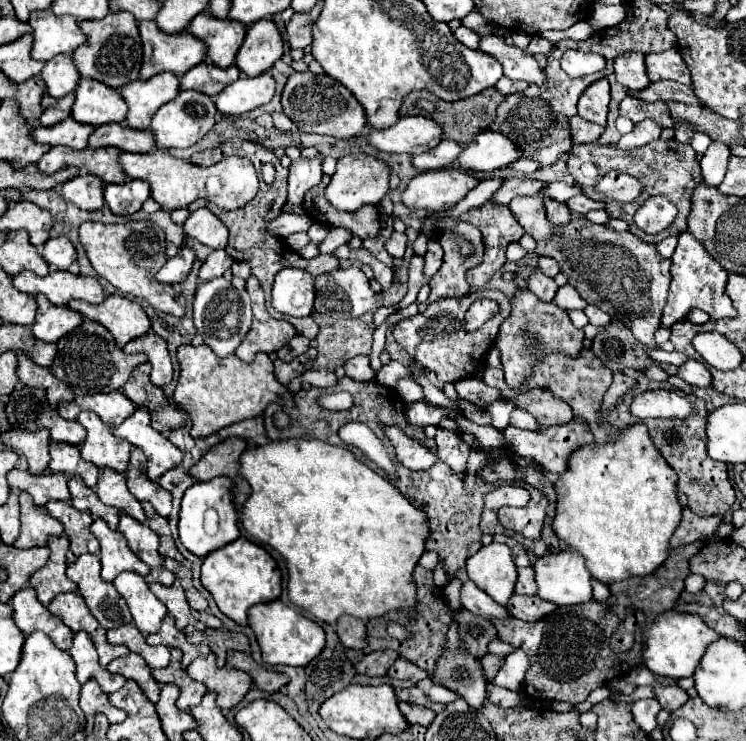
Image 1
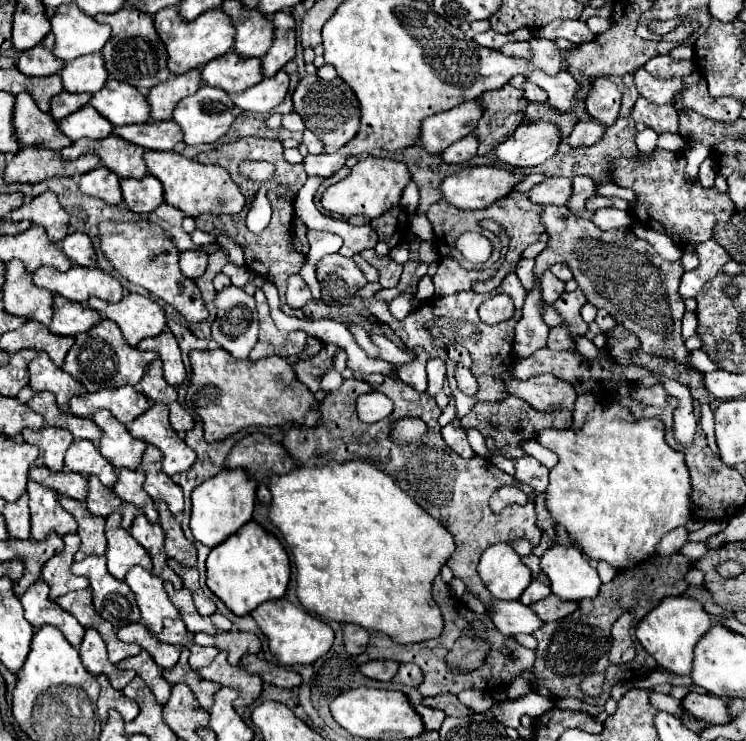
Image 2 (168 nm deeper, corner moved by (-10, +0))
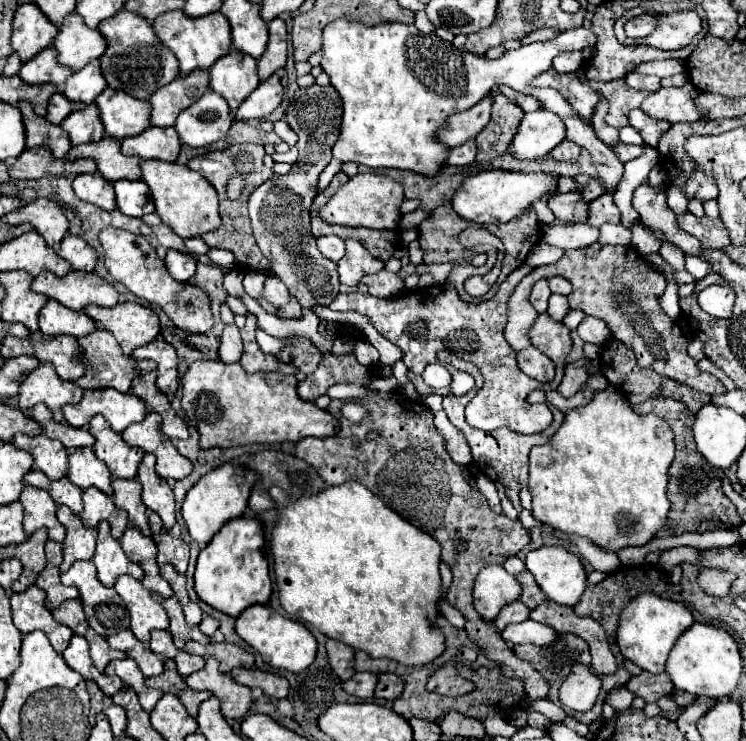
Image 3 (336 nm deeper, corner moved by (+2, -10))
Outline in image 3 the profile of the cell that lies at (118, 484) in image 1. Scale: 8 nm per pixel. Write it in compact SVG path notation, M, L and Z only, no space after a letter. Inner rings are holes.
M130 478L130 480L112 480L112 488L114 488L114 504L120 510L128 512L130 524L140 528L142 534L150 534L150 526L148 526L148 518L146 518L146 506L140 500L140 482Z

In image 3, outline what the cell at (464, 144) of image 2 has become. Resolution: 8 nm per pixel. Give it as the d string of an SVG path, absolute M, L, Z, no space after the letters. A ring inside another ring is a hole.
M470 140L462 146L450 148L450 154L446 158L446 166L468 166L474 162L474 158L476 158L476 144L474 144L474 140Z

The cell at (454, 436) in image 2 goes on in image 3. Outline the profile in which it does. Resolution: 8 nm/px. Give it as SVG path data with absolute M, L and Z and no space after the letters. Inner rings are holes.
M444 410L434 414L434 426L444 436L444 446L446 446L446 452L450 454L450 458L456 464L464 464L464 466L470 464L472 462L470 448L468 448L464 436L460 436L460 432L456 432L456 428L450 424L450 420L448 420Z

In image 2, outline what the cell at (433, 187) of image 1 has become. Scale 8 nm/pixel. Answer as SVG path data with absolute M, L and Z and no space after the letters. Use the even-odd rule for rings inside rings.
M474 166L450 174L442 182L440 190L444 200L448 200L452 206L460 210L478 210L492 206L492 202L500 198L506 198L522 180L522 174L514 174L504 168Z

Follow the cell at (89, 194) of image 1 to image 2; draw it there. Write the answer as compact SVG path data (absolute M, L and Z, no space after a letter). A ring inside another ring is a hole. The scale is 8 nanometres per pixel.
M98 166L92 172L86 172L80 176L80 190L88 196L100 198L108 204L120 204L122 202L122 190L120 190L120 178L108 170L106 166Z

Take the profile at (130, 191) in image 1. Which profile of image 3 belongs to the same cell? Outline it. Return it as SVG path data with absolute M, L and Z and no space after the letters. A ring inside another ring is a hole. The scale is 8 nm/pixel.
M118 180L114 182L114 188L116 188L116 204L122 214L142 218L144 214L154 212L154 200L150 188L142 180L138 182Z

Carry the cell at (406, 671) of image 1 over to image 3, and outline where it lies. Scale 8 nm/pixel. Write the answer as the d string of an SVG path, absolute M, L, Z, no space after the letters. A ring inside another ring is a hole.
M380 674L378 676L376 698L384 698L384 700L394 702L402 692L404 692L404 682L400 680L400 676L394 676L394 674Z

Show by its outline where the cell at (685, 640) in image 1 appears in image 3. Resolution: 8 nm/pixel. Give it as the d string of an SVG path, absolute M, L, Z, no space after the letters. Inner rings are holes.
M640 594L622 610L616 640L626 660L634 662L646 672L662 674L666 672L666 660L670 650L692 624L694 624L694 616L682 602L664 600L656 594Z

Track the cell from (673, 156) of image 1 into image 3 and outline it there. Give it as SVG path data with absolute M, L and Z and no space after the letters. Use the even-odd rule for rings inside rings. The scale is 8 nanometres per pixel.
M686 212L686 214L678 214L676 222L684 232L698 238L702 248L722 248L730 244L728 230L724 228L720 218L708 218L708 216L698 218L692 212Z

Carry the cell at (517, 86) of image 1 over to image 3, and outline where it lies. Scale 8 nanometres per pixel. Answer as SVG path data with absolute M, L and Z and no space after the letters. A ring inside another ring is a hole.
M504 86L504 88L500 88L500 92L504 94L504 96L508 96L514 104L518 104L524 112L534 112L534 110L538 110L540 108L540 102L534 98L534 96L526 96L526 94L520 94L520 92L516 92L516 90L512 90L512 88L508 88L508 86Z

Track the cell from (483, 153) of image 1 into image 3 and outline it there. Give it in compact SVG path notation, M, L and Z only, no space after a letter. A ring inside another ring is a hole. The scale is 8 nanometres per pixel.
M536 110L524 114L518 132L510 144L512 158L518 162L536 162L550 154L566 138L562 118L548 112Z

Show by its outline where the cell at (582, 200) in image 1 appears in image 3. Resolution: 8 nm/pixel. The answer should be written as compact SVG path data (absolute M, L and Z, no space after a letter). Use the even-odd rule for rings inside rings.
M602 194L588 204L588 224L600 228L604 222L620 222L620 210L612 202L612 194Z

